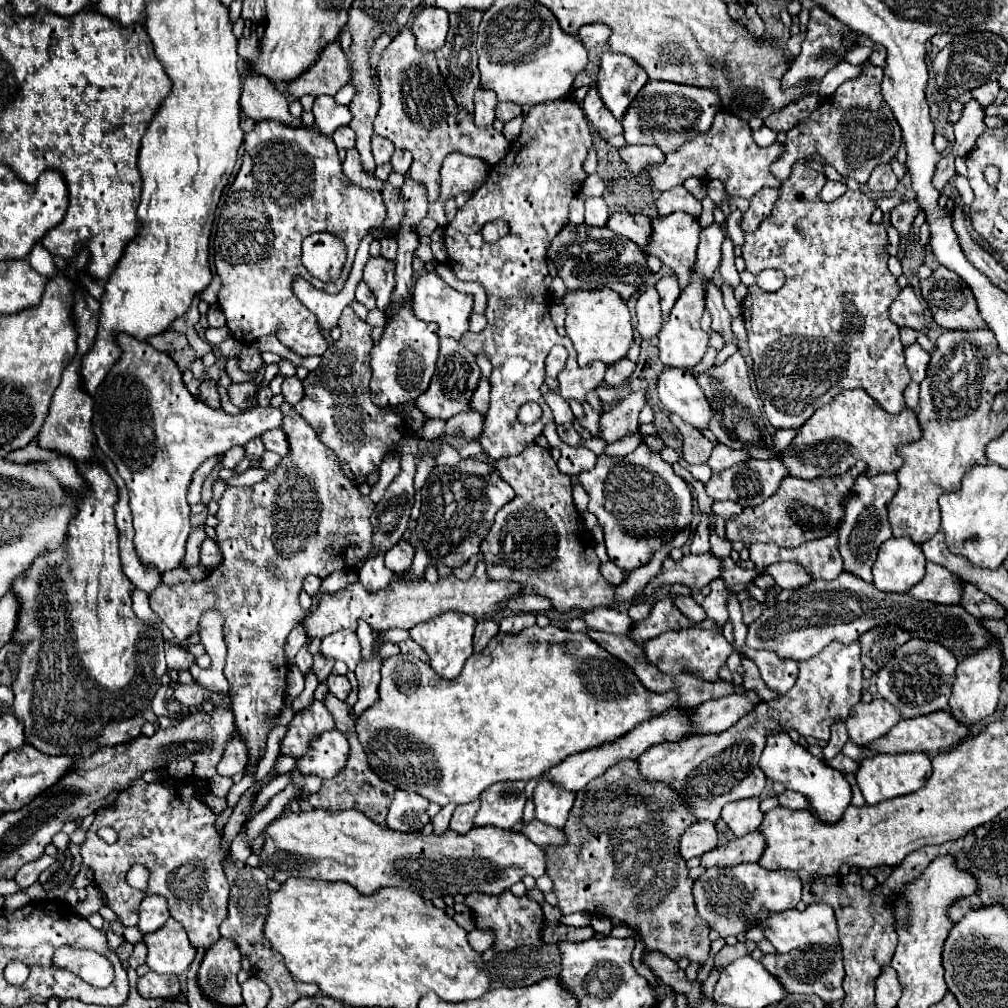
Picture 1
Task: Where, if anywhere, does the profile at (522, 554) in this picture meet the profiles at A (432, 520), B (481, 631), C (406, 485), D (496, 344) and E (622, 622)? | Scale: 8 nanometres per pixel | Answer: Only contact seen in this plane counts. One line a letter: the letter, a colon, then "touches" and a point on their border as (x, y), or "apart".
A: touches (501, 507)
B: apart
C: apart
D: touches (516, 454)
E: touches (594, 608)

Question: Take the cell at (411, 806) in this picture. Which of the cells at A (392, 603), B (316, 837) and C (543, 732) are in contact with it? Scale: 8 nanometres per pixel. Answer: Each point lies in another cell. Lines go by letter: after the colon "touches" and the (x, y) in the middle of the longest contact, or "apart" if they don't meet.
A: apart
B: touches (400, 830)
C: touches (416, 793)

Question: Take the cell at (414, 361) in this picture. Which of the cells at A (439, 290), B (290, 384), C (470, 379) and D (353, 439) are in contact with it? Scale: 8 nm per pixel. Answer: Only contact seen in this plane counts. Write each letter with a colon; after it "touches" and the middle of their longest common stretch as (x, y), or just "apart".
A: touches (425, 321)
B: apart
C: touches (434, 372)
D: touches (369, 384)

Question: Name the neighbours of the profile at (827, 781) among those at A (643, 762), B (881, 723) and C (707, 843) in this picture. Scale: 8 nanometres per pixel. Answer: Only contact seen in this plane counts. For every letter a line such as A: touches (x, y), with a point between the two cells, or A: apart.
A: touches (764, 747)
B: apart
C: apart

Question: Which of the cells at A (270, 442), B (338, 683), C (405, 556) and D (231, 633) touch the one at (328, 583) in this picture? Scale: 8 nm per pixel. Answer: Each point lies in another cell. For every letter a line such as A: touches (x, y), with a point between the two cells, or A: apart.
A: apart
B: apart
C: apart
D: touches (336, 570)

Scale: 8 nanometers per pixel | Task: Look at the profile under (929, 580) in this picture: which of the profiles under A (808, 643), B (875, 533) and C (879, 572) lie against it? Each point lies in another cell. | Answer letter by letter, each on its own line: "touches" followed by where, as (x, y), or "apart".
A: touches (931, 601)
B: apart
C: touches (921, 579)

